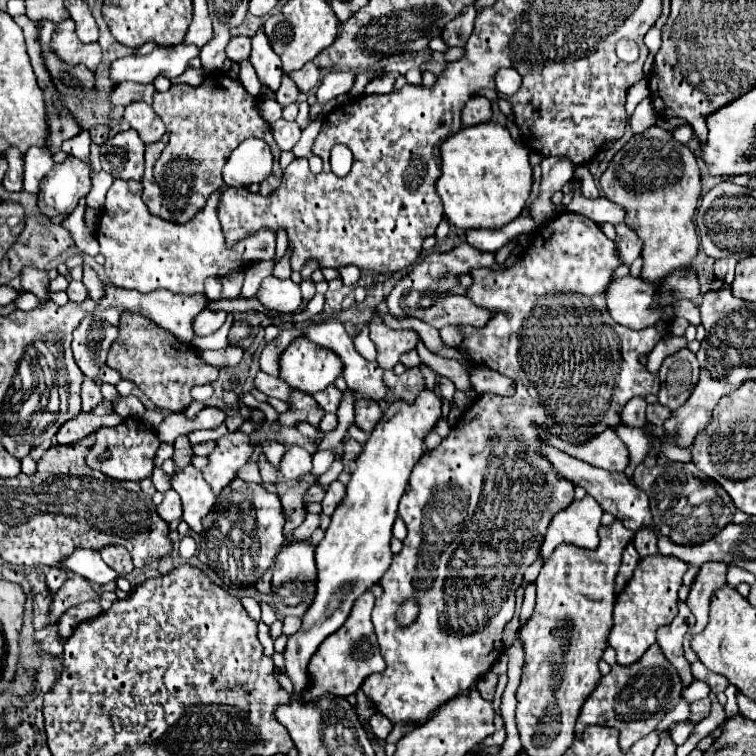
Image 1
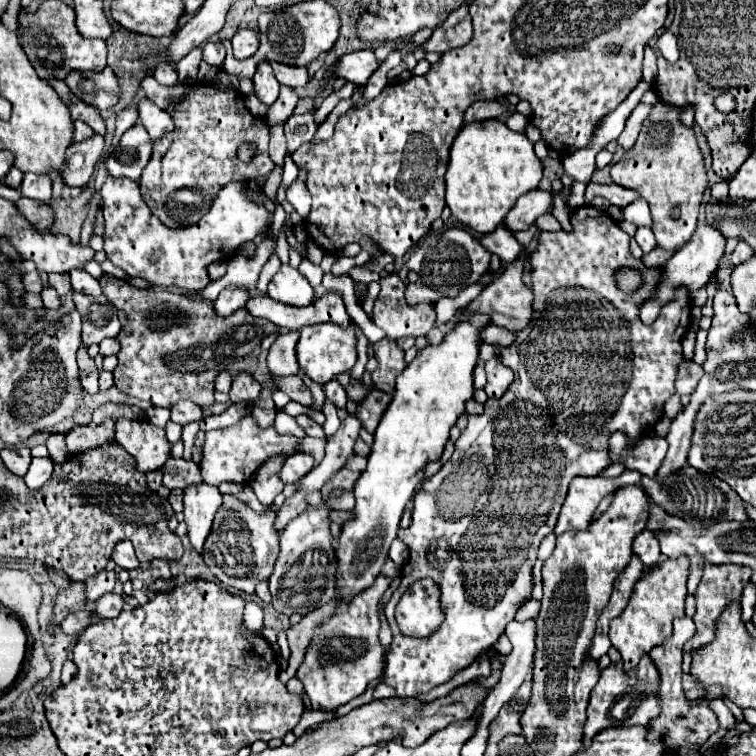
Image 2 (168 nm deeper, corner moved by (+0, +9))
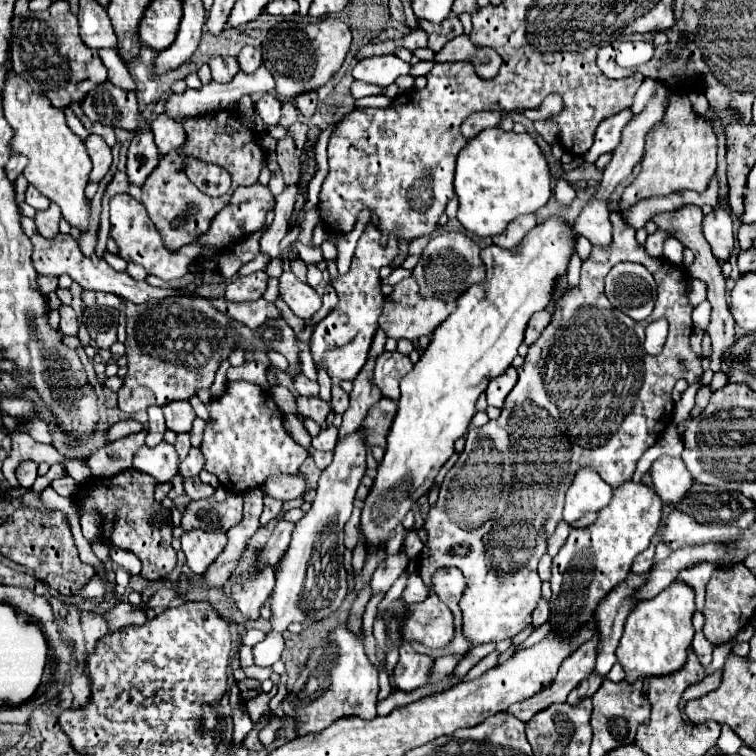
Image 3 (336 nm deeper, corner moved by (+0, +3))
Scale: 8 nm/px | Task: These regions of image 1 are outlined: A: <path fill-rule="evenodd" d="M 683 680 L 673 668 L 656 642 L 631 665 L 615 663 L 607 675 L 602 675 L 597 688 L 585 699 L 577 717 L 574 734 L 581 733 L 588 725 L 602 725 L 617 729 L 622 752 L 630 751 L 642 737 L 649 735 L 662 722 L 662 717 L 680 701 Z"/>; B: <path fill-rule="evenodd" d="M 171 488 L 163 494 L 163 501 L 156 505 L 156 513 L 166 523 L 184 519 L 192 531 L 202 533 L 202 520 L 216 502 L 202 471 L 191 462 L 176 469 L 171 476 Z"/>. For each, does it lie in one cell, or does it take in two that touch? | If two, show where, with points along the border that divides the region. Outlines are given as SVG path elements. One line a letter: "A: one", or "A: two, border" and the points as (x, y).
A: one
B: two, border (171, 488), (178, 494), (181, 501), (182, 518)

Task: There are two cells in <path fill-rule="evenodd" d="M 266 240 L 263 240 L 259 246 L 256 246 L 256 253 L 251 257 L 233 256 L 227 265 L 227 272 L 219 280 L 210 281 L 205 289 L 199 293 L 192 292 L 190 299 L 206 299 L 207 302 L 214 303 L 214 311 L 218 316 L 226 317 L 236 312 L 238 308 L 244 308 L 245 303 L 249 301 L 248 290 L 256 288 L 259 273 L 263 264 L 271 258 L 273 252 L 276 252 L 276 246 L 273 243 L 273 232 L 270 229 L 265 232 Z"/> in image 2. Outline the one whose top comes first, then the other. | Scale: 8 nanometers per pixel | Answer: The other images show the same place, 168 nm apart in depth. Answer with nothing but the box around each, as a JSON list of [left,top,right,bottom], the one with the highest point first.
[[190,229,276,302],[214,287,249,317]]

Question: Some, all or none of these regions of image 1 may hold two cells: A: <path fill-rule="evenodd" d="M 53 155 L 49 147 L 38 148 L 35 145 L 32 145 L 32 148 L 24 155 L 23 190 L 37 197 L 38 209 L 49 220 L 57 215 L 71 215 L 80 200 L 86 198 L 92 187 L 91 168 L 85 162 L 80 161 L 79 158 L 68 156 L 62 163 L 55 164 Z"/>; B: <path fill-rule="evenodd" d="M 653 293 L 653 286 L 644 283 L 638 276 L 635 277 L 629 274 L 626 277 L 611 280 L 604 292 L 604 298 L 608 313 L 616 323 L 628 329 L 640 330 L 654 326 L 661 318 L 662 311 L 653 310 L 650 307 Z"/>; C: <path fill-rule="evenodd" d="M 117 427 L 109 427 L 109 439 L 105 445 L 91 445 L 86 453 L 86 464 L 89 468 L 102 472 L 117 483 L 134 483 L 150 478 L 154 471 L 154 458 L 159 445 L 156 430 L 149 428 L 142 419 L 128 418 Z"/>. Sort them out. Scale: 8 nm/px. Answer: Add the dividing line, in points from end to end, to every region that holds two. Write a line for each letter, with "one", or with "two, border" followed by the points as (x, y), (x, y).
A: two, border (56, 164), (41, 180), (36, 195)
B: one
C: one

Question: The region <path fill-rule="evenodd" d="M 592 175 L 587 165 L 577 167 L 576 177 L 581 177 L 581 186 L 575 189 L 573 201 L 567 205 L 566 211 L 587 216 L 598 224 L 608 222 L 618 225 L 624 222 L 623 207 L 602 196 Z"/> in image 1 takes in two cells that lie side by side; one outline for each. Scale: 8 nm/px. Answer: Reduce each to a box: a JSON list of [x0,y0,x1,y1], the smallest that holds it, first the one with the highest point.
[[576,165,602,199],[566,188,625,225]]

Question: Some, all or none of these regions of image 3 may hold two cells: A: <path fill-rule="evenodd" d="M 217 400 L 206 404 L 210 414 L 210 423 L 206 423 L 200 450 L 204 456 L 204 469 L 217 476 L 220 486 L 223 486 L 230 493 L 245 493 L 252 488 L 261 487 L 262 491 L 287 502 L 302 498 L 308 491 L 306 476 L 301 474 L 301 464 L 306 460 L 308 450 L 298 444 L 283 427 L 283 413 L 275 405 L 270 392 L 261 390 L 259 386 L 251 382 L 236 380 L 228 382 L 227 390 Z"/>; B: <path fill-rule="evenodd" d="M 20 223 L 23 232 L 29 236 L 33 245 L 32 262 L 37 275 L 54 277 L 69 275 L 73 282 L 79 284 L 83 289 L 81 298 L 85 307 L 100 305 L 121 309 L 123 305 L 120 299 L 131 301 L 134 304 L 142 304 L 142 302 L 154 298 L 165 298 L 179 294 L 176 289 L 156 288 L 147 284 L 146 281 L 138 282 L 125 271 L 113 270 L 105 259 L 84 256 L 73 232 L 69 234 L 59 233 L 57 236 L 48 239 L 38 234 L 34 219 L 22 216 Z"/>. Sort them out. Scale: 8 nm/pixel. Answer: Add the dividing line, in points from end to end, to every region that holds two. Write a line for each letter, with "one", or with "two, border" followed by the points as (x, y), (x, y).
A: two, border (297, 470), (295, 473), (279, 473), (270, 476), (261, 487)
B: two, border (83, 289), (114, 293), (120, 298)

